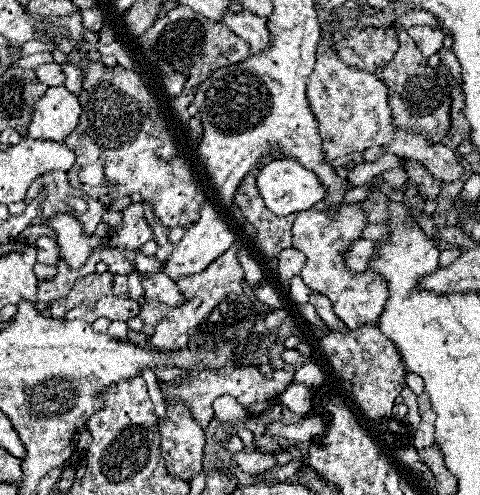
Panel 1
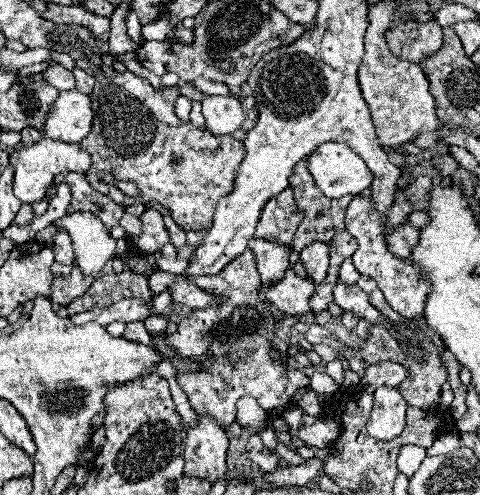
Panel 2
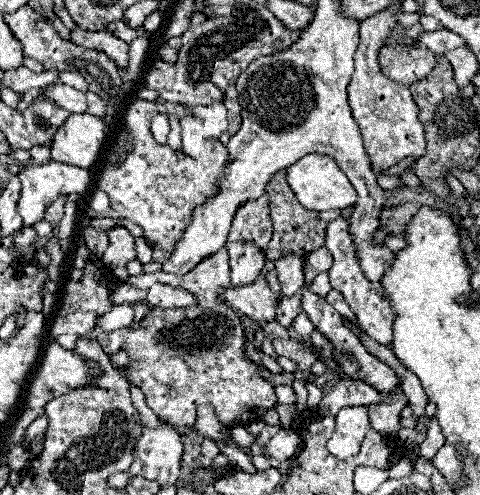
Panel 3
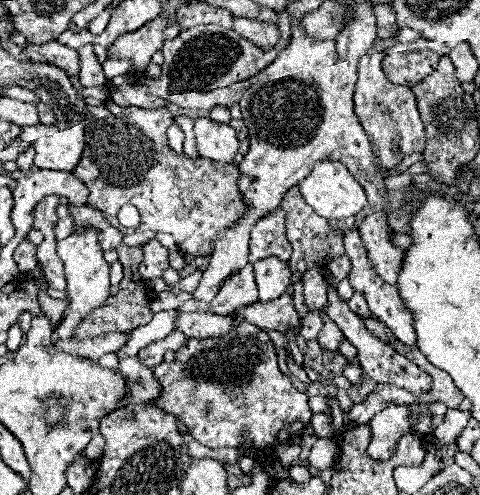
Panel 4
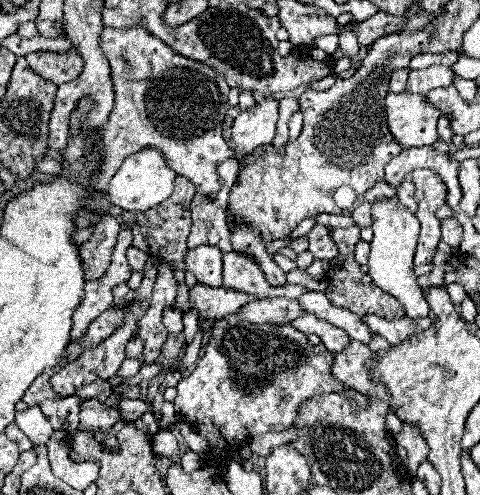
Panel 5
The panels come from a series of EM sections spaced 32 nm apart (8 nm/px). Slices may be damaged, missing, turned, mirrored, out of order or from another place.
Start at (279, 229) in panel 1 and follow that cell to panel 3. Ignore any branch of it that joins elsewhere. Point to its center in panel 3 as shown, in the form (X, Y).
(298, 230)

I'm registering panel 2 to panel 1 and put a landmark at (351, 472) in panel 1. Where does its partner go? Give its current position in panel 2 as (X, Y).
(362, 480)

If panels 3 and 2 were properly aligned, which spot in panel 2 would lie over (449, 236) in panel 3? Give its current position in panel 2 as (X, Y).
(463, 204)

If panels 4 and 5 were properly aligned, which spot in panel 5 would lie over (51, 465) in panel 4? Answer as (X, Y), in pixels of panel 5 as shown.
(438, 441)

